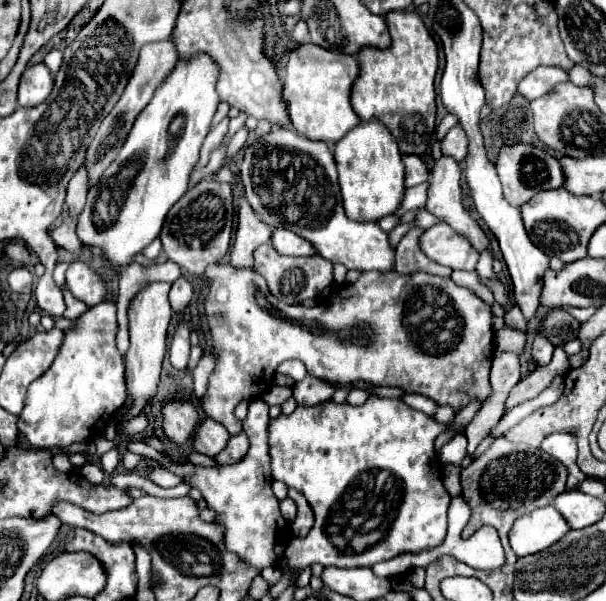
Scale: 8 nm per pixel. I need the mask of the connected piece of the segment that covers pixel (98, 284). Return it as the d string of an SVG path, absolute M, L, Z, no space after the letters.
M72 262L66 270L66 284L72 296L86 306L94 306L106 296L106 280L84 262Z

